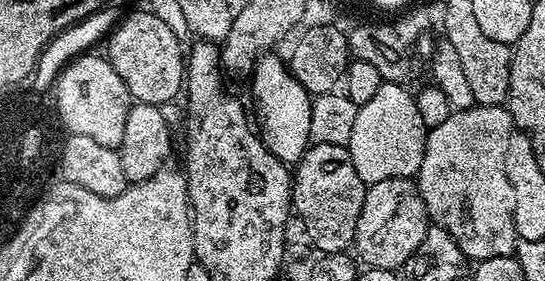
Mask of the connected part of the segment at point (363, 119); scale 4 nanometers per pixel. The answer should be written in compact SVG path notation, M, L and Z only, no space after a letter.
M383 82L372 99L359 106L347 146L361 181L371 185L385 179L413 178L423 162L427 132L413 92L403 85Z

